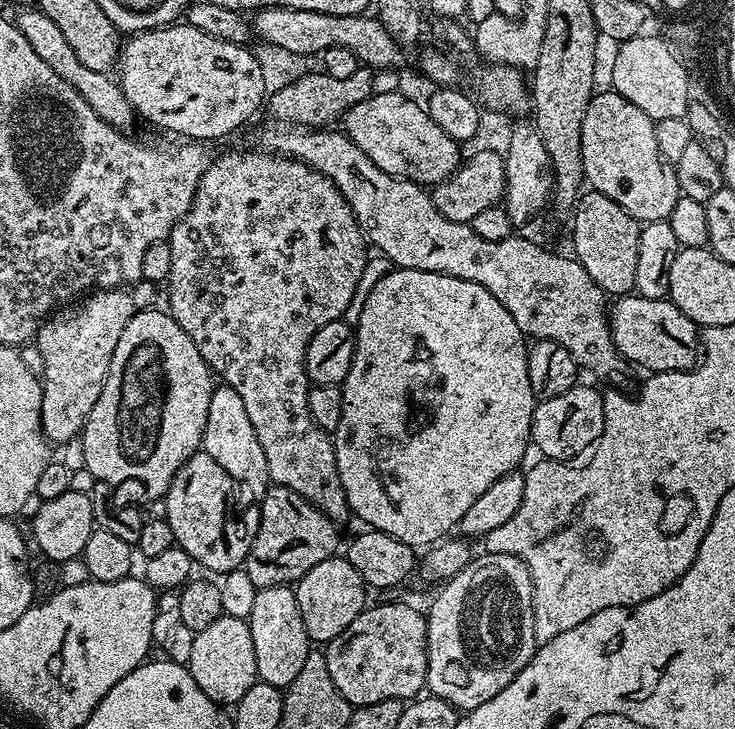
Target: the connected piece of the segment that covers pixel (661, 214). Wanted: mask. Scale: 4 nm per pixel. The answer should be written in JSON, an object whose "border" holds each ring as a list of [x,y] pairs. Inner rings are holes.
{"border":[[[614,90],[608,92],[597,91],[593,95],[592,100],[586,106],[586,114],[582,118],[582,166],[584,167],[584,179],[594,191],[601,192],[606,198],[613,199],[618,206],[629,212],[639,222],[647,222],[650,220],[667,220],[668,216],[674,210],[674,206],[678,202],[681,190],[678,186],[678,178],[676,177],[676,169],[666,158],[662,158],[662,150],[658,150],[658,141],[654,138],[654,130],[656,129],[656,121],[650,119],[642,110],[638,110],[638,106],[634,106],[634,102],[630,102],[626,98],[622,98]]]}

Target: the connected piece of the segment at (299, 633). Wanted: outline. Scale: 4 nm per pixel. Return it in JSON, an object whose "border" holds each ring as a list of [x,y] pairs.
{"border":[[[279,584],[259,589],[247,621],[250,626],[250,638],[254,642],[257,677],[275,688],[288,689],[290,682],[298,678],[310,651],[308,631],[298,610],[295,587]]]}

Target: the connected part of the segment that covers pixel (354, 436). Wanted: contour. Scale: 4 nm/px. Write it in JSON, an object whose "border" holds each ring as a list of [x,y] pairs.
{"border":[[[396,268],[385,274],[385,277],[374,286],[374,290],[370,291],[370,296],[366,299],[366,306],[362,306],[362,314],[354,327],[356,330],[356,349],[354,350],[354,358],[350,366],[350,374],[345,378],[342,385],[344,394],[342,422],[338,422],[338,430],[332,436],[332,445],[336,451],[338,478],[342,478],[342,490],[346,494],[348,510],[353,517],[356,515],[364,523],[361,525],[367,526],[369,529],[381,532],[382,534],[390,534],[390,538],[398,538],[398,542],[406,542],[414,550],[424,550],[435,544],[437,540],[445,539],[451,533],[448,531],[451,528],[453,531],[459,525],[462,514],[466,514],[466,510],[470,510],[472,503],[478,502],[478,498],[482,498],[482,494],[486,494],[486,490],[490,490],[490,486],[494,486],[494,482],[498,482],[498,478],[508,475],[509,472],[515,472],[521,467],[520,459],[523,458],[524,451],[530,448],[530,441],[532,439],[532,415],[538,403],[534,390],[530,390],[530,370],[528,369],[529,345],[526,343],[524,333],[520,331],[518,322],[514,322],[514,318],[510,318],[509,312],[506,311],[506,306],[502,306],[502,302],[498,302],[498,298],[494,298],[494,294],[490,294],[490,290],[482,290],[482,286],[478,286],[478,282],[454,278],[441,272],[410,270],[409,268]]]}

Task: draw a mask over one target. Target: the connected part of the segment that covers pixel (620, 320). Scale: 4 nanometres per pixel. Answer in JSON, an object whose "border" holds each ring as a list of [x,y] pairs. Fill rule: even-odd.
{"border":[[[639,294],[619,297],[611,305],[608,314],[608,328],[612,332],[612,341],[621,357],[627,363],[629,360],[630,363],[645,368],[645,373],[687,372],[689,368],[695,368],[698,363],[698,353],[702,348],[702,336],[698,331],[698,325],[690,318],[686,318],[686,314],[682,314],[678,310],[678,306],[674,306],[672,301],[667,298],[655,300]]]}

